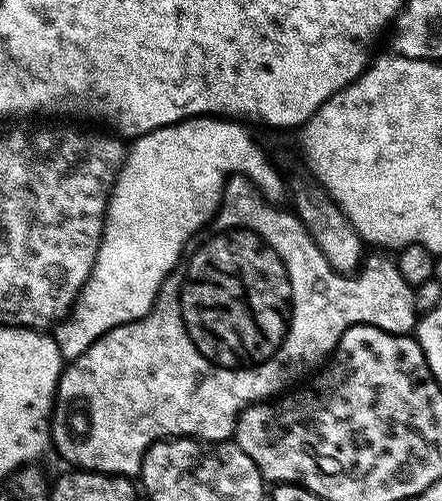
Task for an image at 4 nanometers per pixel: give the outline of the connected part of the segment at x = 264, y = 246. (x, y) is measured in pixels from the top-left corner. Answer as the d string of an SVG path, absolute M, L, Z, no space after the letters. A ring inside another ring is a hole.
M231 175L226 181L226 190L222 192L222 202L214 212L214 218L187 243L185 254L162 282L162 287L158 290L158 298L154 300L154 308L135 323L125 323L112 328L111 331L105 331L94 344L84 349L84 353L80 353L80 357L69 360L65 364L63 373L58 379L58 394L54 396L54 409L50 416L50 438L53 450L55 452L58 450L59 457L67 459L71 468L103 471L106 475L134 477L142 470L142 459L146 456L146 450L161 440L175 437L193 437L208 443L229 440L234 434L234 426L238 424L239 417L251 403L261 403L271 397L281 396L287 388L299 382L297 379L301 375L309 376L333 352L340 337L349 327L363 323L369 327L379 327L393 335L411 334L416 327L414 288L408 285L408 281L404 281L404 277L400 277L398 264L391 256L390 259L386 256L389 254L374 254L378 255L370 253L365 256L362 266L356 272L356 277L341 275L340 272L332 269L332 265L328 265L324 253L320 253L316 241L312 241L306 227L298 220L293 210L281 211L278 205L267 199L255 187L251 179L245 179L243 175Z

